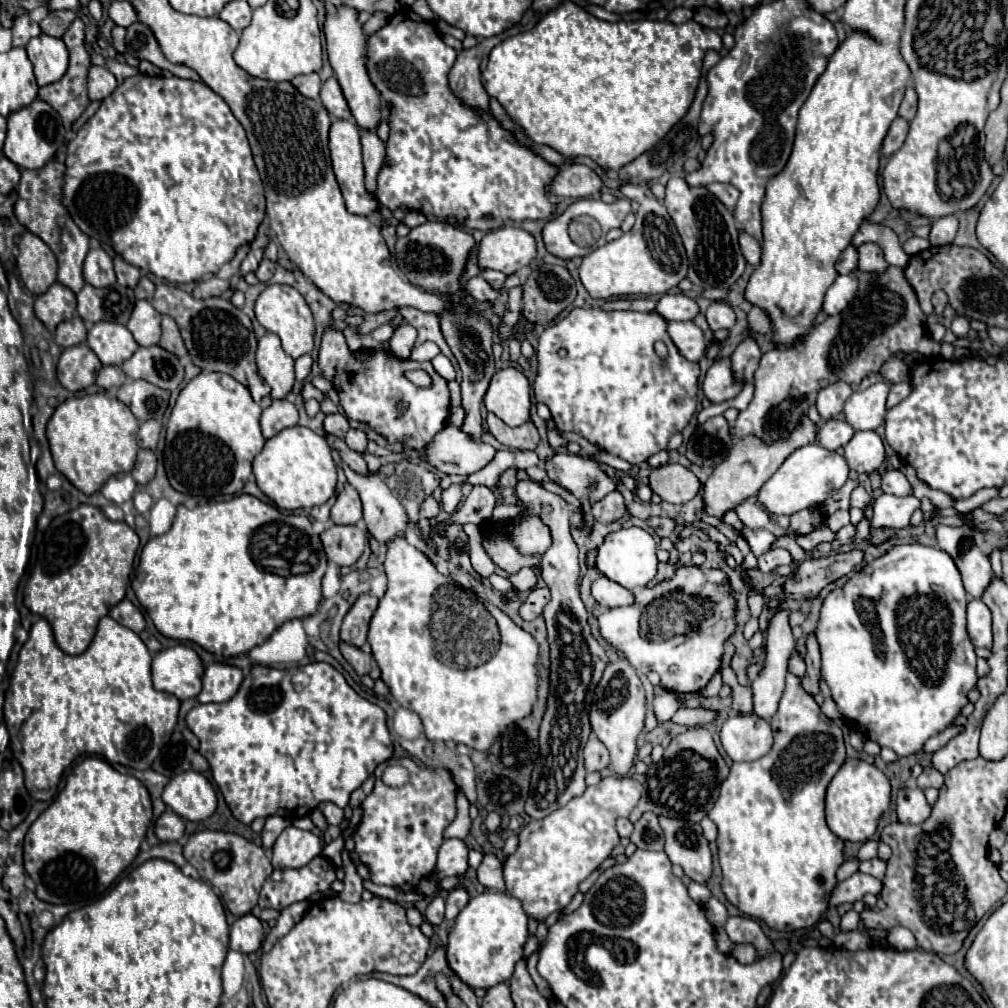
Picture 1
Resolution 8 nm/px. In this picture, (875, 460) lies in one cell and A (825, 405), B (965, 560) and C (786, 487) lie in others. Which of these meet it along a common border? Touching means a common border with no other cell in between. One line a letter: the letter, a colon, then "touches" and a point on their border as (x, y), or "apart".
A: apart
B: apart
C: touches (846, 462)

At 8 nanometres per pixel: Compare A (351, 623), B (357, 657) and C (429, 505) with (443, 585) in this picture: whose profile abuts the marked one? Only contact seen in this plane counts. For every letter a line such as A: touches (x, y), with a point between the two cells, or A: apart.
A: touches (369, 622)
B: touches (371, 655)
C: apart

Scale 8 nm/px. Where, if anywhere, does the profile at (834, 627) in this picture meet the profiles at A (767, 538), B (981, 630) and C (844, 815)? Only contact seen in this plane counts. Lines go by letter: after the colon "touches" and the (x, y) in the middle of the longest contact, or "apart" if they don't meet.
A: apart
B: touches (966, 626)
C: apart

